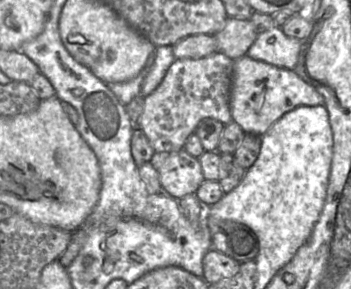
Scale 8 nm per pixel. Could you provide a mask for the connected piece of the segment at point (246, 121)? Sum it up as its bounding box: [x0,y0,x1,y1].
[230,55,324,136]

